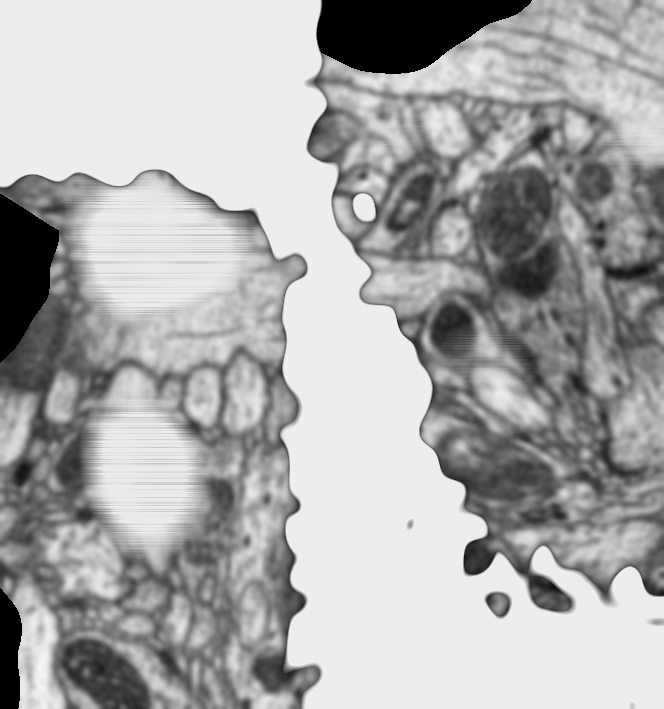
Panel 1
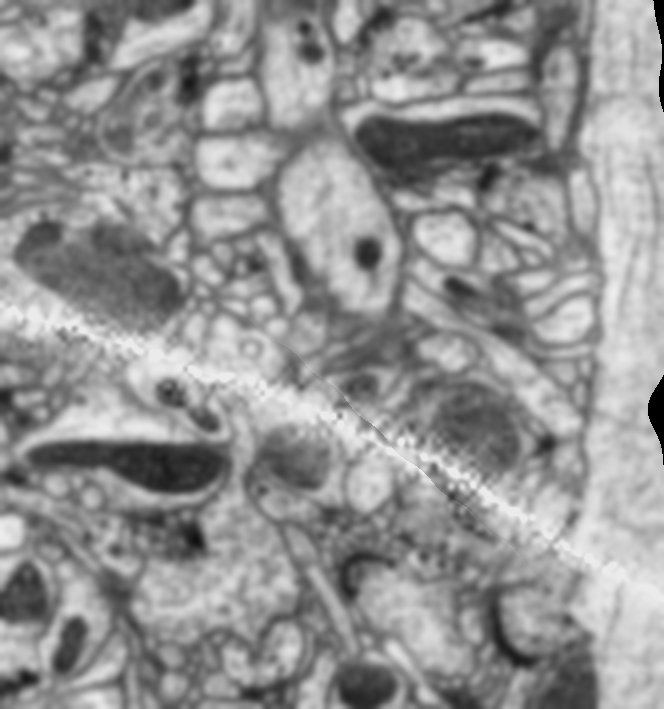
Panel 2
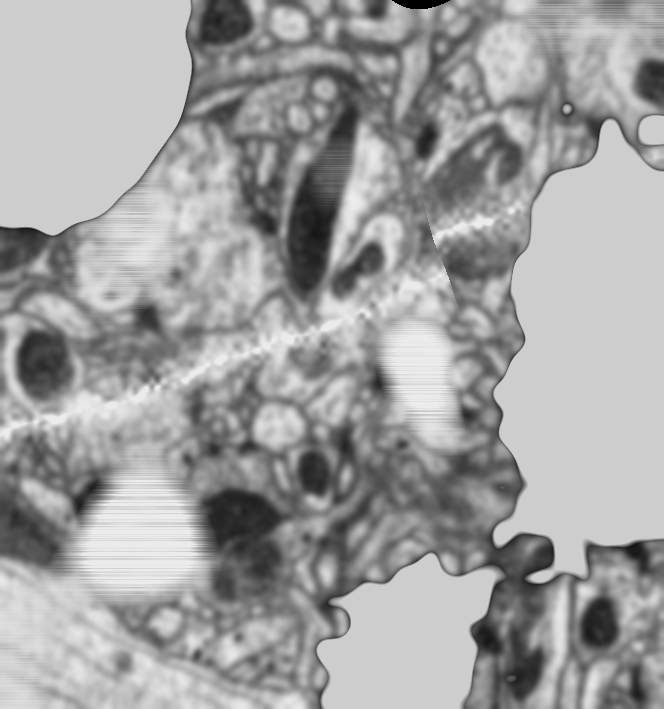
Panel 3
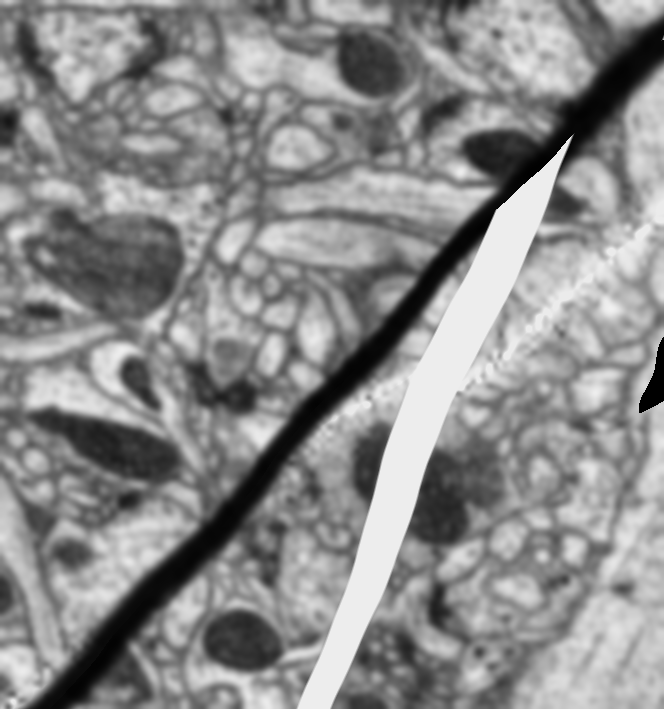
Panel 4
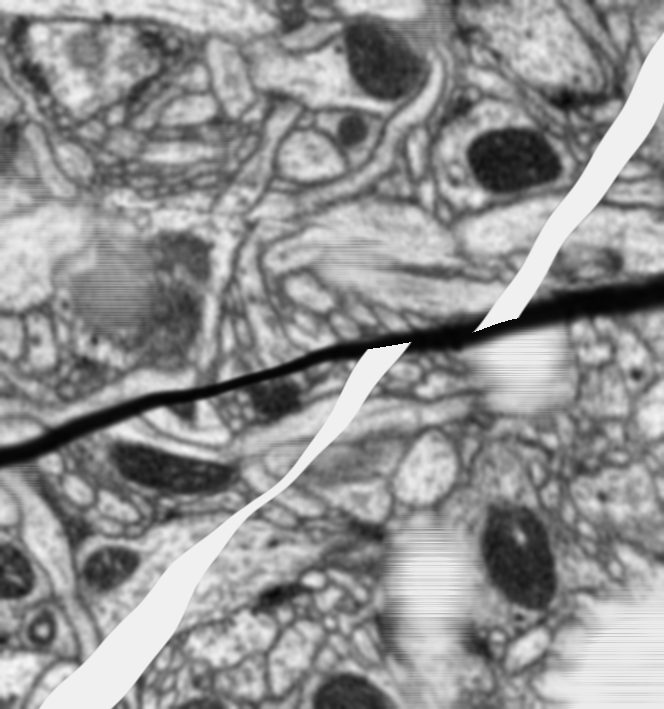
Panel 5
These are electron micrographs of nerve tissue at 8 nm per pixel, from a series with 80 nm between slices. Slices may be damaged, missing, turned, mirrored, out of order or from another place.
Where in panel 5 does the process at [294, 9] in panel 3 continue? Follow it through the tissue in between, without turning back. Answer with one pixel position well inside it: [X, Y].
[2, 506]

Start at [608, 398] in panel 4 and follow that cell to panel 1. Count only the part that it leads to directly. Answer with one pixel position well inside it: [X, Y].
[448, 135]

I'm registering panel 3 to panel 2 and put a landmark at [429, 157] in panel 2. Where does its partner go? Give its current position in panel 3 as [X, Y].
[517, 596]

